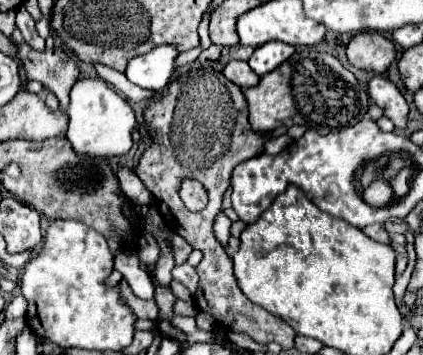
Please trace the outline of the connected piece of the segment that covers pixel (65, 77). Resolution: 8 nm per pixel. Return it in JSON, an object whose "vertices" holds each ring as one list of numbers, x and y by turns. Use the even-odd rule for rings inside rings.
{"vertices":[[19,45,17,57,25,63,25,73,29,79,39,81,57,95,61,109,69,105,69,85,79,77,79,63,69,57,69,53,55,45,51,49,35,51,29,45]]}

